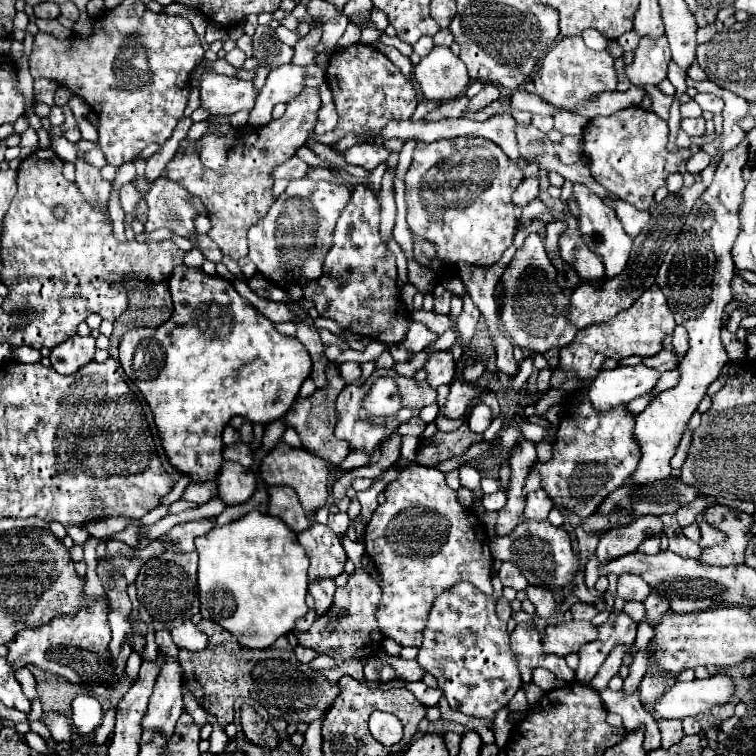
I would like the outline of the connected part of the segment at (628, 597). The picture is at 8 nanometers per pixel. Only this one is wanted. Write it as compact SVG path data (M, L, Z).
M620 575L618 577L618 587L616 587L616 595L622 597L624 601L644 601L650 595L650 587L646 583L642 583L642 579L638 579L636 575Z

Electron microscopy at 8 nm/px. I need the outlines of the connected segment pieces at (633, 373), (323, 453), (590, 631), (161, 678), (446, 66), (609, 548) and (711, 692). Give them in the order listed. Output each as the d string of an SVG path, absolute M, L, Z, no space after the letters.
M644 363L632 367L606 369L590 383L590 403L598 411L630 403L634 397L652 391L660 375L660 371L654 371Z
M332 365L326 369L326 375L328 375L328 385L322 389L316 389L316 393L312 397L296 401L284 419L286 419L286 425L292 425L298 431L304 449L308 449L310 453L314 453L314 455L318 455L318 457L322 457L334 465L340 465L340 461L350 453L350 447L346 441L340 441L334 437L334 427L338 421L334 399L346 387L346 383L340 379L338 369Z
M568 621L558 625L548 625L542 637L544 651L566 657L580 649L580 645L598 639L598 627L590 621Z
M166 657L148 703L148 711L142 719L142 727L156 729L162 735L170 737L174 733L174 725L182 715L182 711L184 711L182 669L176 659Z
M446 45L434 47L416 67L414 79L430 101L450 101L470 85L466 65Z
M654 515L636 517L626 527L612 527L610 531L604 531L600 535L600 543L596 549L596 555L602 563L616 559L620 555L636 551L636 547L648 539L662 535L662 519Z
M714 675L708 679L694 679L690 683L674 683L660 701L654 713L660 719L684 719L688 715L708 713L712 705L722 705L732 697L734 685L728 675Z

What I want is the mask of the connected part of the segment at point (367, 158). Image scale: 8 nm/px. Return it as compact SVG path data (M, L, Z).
M364 143L364 145L354 145L346 151L342 151L342 159L350 165L362 165L364 169L376 169L382 161L388 159L388 151L382 145L376 143Z

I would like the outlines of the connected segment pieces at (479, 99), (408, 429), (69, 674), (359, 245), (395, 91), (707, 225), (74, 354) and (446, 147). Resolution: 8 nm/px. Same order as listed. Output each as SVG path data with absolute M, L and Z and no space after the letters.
M486 83L486 85L484 85L484 89L482 89L476 97L472 97L472 99L468 101L466 111L468 111L468 113L476 113L476 111L480 111L480 109L488 107L488 105L490 105L492 101L496 101L498 97L500 97L500 87Z
M414 417L410 419L408 423L402 423L398 429L396 429L396 435L412 435L412 437L420 437L422 431L426 429L426 423L420 419L420 417Z
M128 525L126 531L120 531L116 535L96 539L90 537L84 543L84 561L88 565L86 571L86 597L92 601L88 607L82 607L82 611L76 611L74 615L60 615L58 619L52 619L46 627L36 627L36 629L22 629L18 635L10 641L10 653L8 653L8 663L18 669L22 665L34 665L42 671L50 671L54 675L60 675L68 679L74 685L80 685L86 693L92 693L92 687L96 685L106 685L110 689L116 689L122 685L120 679L114 679L114 665L110 665L110 651L108 643L112 639L112 631L108 625L108 599L106 591L96 575L96 555L94 549L102 541L126 541L126 545L134 547L138 543L138 529L140 525Z
M356 185L346 209L336 221L332 249L324 261L324 273L318 281L306 285L304 297L314 301L322 317L338 321L344 331L392 345L406 337L408 319L402 315L402 301L398 301L396 259L386 243L382 243L378 229L380 205L376 193L366 185Z
M356 43L336 49L326 67L326 83L338 111L338 125L334 127L338 137L344 137L346 133L374 133L392 119L410 119L418 103L412 83L406 81L398 67L372 45Z
M744 139L734 151L726 151L712 185L694 203L682 233L672 243L656 275L656 285L668 299L668 307L674 313L678 325L684 325L690 335L690 349L680 361L680 381L676 387L662 391L638 417L634 435L642 447L642 459L632 473L630 483L650 483L670 475L670 459L682 439L682 433L698 409L698 403L706 395L712 381L716 381L722 369L728 365L728 353L720 341L720 325L724 307L732 301L730 281L736 275L732 263L732 245L740 231L738 207L744 191L742 167L748 161L748 141Z
M74 335L72 339L68 339L64 343L64 355L68 355L68 359L60 359L56 355L56 347L54 347L50 353L50 361L52 361L54 371L58 371L62 375L70 375L70 373L78 371L78 367L84 367L86 363L94 361L94 353L96 353L94 337Z
M442 139L438 143L418 143L414 161L406 173L406 205L408 225L412 233L430 239L442 263L474 263L478 267L494 265L506 247L512 245L516 233L516 217L512 193L522 181L522 171L510 163L502 149L486 139Z

